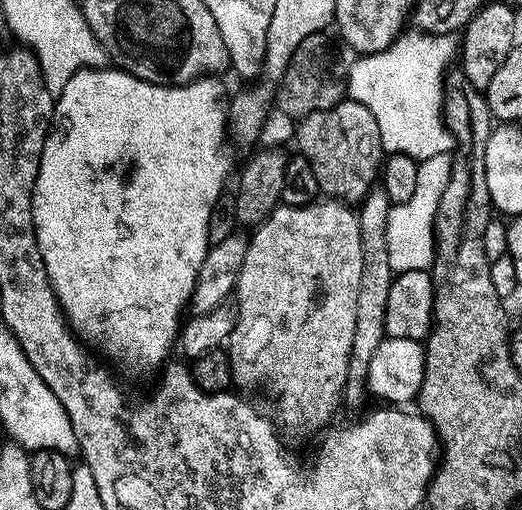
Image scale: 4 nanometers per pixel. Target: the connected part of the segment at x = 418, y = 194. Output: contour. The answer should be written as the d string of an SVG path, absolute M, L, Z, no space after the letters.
M451 153L434 155L419 163L412 197L402 204L391 205L387 214L386 248L393 273L427 271L435 256L435 223L438 203L452 170Z

